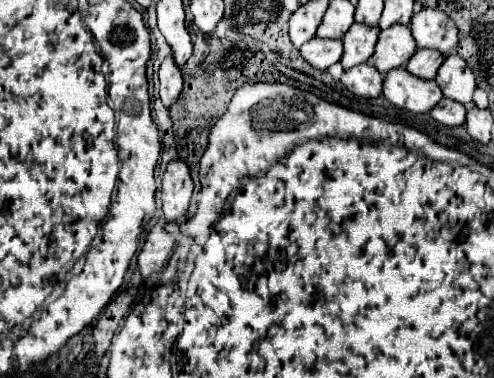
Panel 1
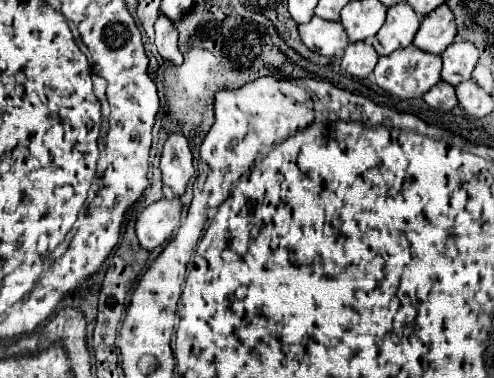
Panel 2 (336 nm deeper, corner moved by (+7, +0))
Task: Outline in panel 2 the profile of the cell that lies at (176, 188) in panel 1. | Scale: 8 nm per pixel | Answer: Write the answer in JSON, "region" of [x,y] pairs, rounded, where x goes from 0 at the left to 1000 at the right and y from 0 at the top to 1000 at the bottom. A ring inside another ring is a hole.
{"region":[[[346,349],[334,370],[326,407],[326,455],[330,487],[350,503],[354,519],[370,519],[383,471],[391,466],[391,413],[383,376],[370,354]]]}

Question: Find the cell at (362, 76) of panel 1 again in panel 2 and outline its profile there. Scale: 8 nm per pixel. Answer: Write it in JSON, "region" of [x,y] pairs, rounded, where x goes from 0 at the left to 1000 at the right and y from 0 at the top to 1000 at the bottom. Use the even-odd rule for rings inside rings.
{"region":[[[711,111],[698,127],[690,180],[702,185],[719,206],[743,206],[755,190],[763,159],[767,148],[747,111]]]}

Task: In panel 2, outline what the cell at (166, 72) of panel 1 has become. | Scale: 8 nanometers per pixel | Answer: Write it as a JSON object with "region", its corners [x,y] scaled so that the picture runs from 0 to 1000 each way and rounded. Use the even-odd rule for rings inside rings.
{"region":[[[322,37],[322,48],[314,53],[314,116],[330,159],[342,159],[358,175],[370,164],[370,148],[358,127],[358,74],[330,37]]]}

